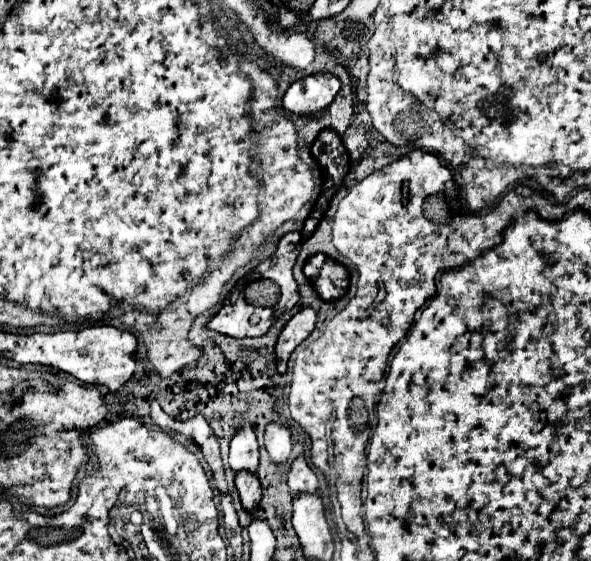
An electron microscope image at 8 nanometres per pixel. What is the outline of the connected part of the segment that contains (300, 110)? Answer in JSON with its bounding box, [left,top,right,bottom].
[282,74,340,116]

